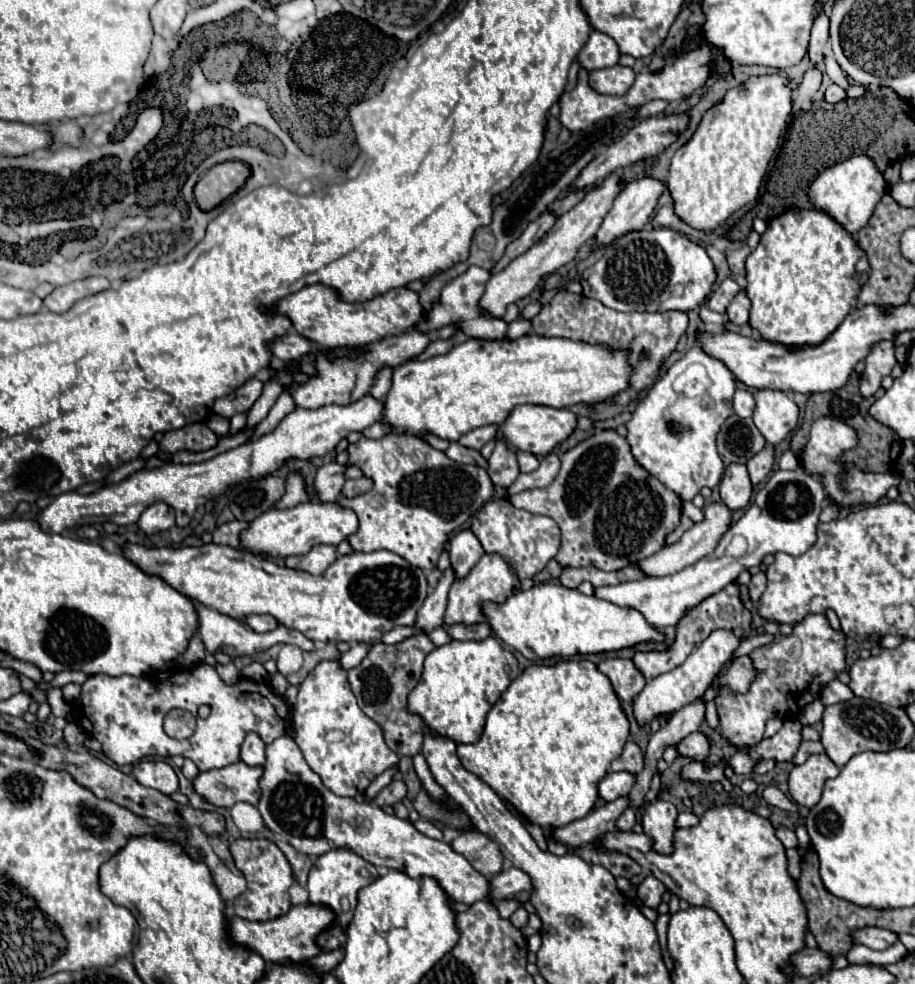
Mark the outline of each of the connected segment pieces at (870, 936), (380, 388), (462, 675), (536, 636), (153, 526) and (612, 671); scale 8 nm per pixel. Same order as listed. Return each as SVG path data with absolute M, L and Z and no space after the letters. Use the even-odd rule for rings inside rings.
M862 927L862 931L854 931L854 945L866 945L874 951L882 951L898 941L898 935L880 929L880 927Z
M382 367L382 371L378 371L378 375L372 383L372 389L370 389L370 393L376 399L384 399L388 395L390 383L392 383L392 373L394 373L394 367Z
M494 635L482 641L450 641L426 655L422 679L408 695L408 707L424 719L432 733L446 735L456 743L476 743L484 731L490 707L518 673L516 657Z
M540 583L532 585L526 591L516 591L510 597L506 597L504 603L492 603L486 601L482 603L482 615L490 623L492 633L520 651L526 659L548 659L554 655L560 657L574 657L574 655L590 655L590 653L602 653L602 651L618 651L624 647L632 647L642 641L662 641L662 633L658 633L638 611L634 609L624 609L614 603L582 595L576 589L564 587L560 583Z
M154 503L150 505L136 523L146 535L154 535L160 531L168 531L174 527L174 511L166 503Z
M620 657L606 659L598 665L598 669L604 675L608 675L608 679L614 685L616 695L622 701L632 701L642 691L642 687L646 685L644 675L634 667L632 659L620 659Z

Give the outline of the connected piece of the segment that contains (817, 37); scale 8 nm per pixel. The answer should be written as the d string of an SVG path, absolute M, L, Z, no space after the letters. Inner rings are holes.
M820 11L812 25L812 37L810 37L810 47L808 47L810 59L814 63L822 61L822 51L824 51L826 41L828 41L828 15L824 11Z

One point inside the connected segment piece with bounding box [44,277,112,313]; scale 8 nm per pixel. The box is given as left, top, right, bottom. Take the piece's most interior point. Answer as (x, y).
(61, 299)

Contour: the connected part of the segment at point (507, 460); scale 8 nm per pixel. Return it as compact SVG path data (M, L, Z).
M496 441L496 447L488 459L488 475L494 481L494 485L510 487L514 479L518 477L518 461L516 461L516 449L512 449L504 441Z

